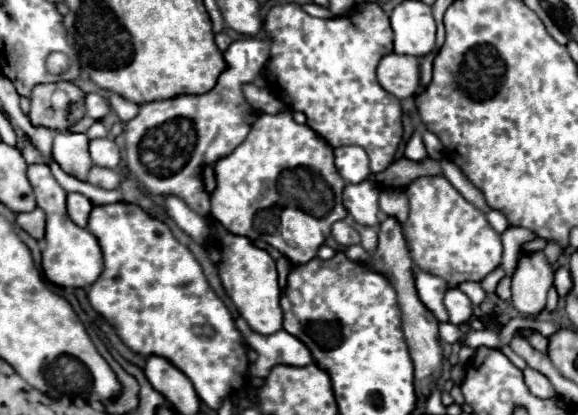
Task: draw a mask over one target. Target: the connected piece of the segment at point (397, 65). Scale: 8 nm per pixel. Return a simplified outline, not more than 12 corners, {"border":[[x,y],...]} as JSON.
{"border":[[388,54],[376,74],[380,86],[400,100],[420,84],[416,56]]}

